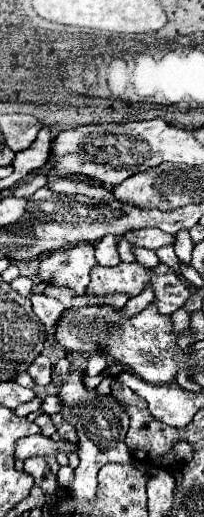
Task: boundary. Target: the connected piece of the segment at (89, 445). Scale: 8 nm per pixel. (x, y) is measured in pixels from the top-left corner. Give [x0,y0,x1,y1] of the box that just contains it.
[59,371,131,501]

